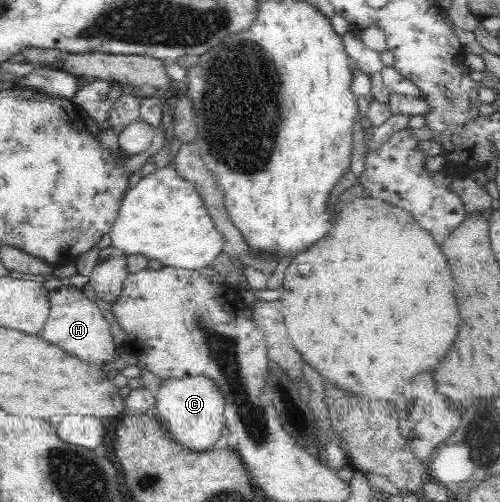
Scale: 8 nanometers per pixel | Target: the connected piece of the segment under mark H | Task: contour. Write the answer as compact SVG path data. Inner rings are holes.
M69 284L49 291L48 309L50 312L48 312L41 337L84 362L109 363L117 358L115 355L118 346L114 344L109 333L108 321L96 306L96 302L90 301L82 291Z

